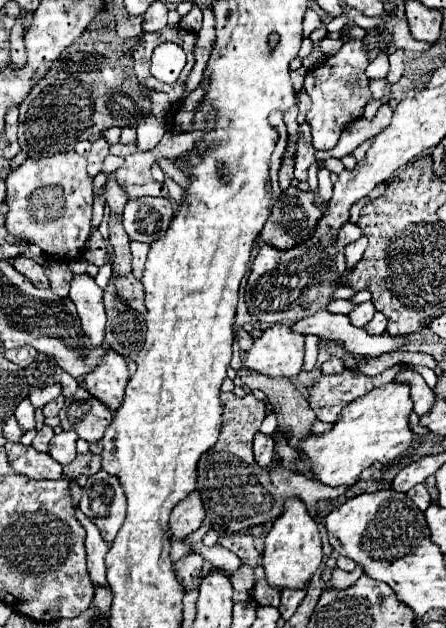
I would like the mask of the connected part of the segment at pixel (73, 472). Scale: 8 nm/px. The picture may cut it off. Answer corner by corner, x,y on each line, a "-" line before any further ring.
87,452
87,454
77,454
77,458
69,466
63,466
63,474
69,478
79,478
81,474
85,476
97,474
99,468
101,468
101,456

